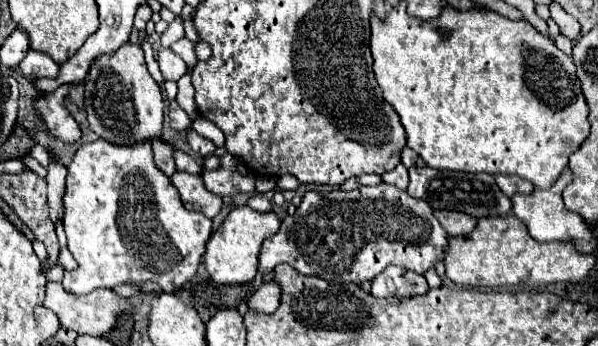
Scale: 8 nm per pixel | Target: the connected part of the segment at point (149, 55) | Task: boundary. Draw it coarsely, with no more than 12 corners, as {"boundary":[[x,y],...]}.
{"boundary":[[147,40],[141,48],[149,72],[161,85],[165,80],[159,70],[154,51]]}

